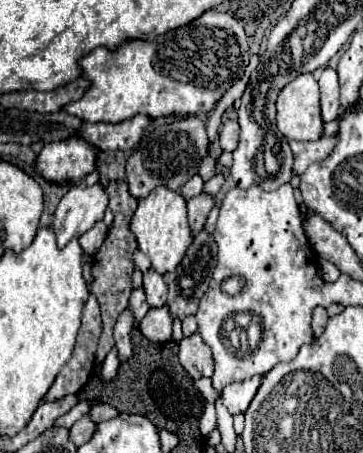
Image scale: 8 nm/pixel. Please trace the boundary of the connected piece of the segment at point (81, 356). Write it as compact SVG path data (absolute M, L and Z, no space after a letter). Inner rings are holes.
M90 293L90 299L84 305L82 313L82 327L76 339L74 353L70 361L62 367L56 381L48 389L44 401L56 401L66 395L82 391L82 387L88 383L92 371L94 371L94 359L96 359L96 345L102 331L102 319L100 319L100 307L96 301L96 295Z

